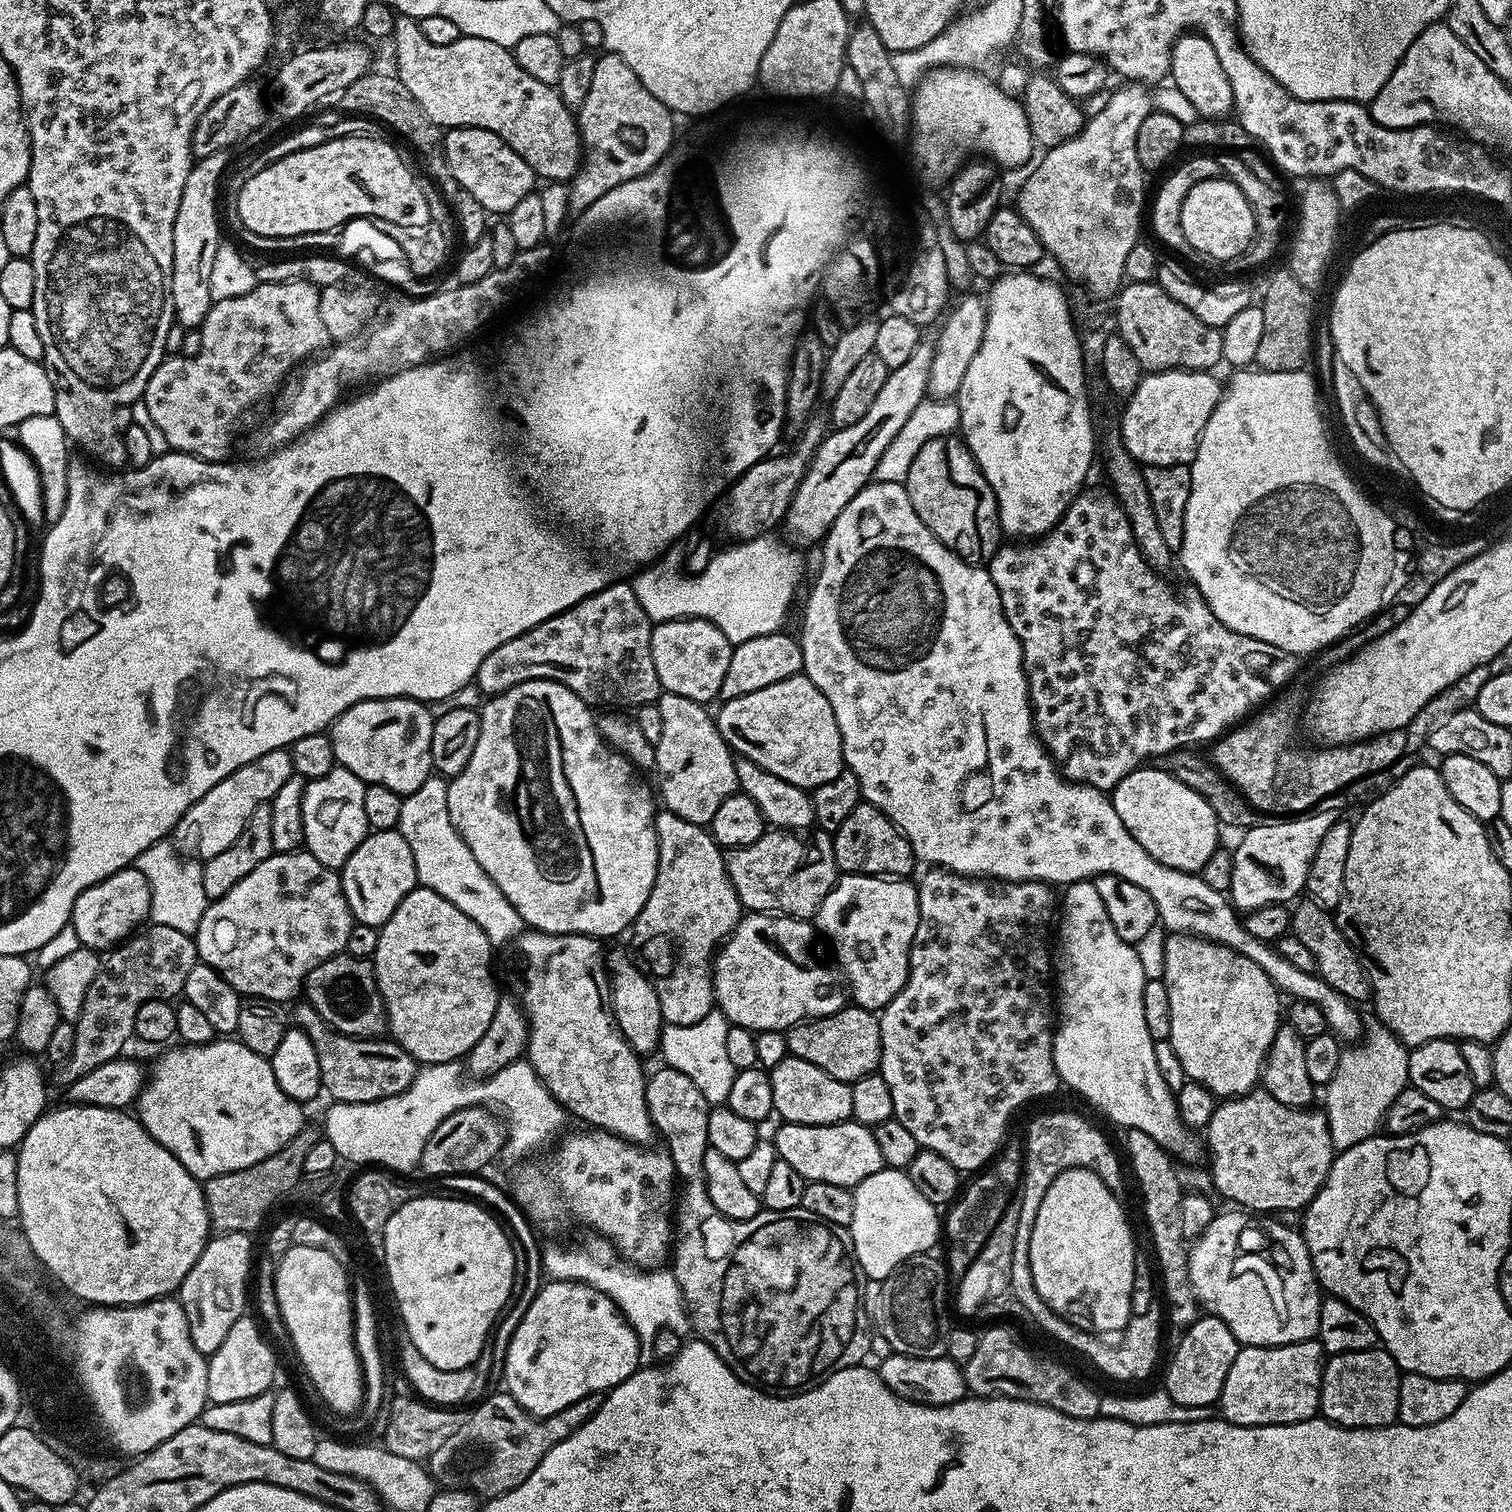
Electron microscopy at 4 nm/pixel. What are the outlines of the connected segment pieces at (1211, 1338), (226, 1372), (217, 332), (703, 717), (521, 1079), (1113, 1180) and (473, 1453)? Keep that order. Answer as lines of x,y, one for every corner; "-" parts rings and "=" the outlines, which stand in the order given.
1201,1315
1200,1319
1188,1328
1183,1329
1180,1341
1172,1352
1172,1361
1164,1372
1163,1391
1178,1402
1178,1406
1206,1406
1212,1408
1222,1394
1222,1386
1226,1386
1226,1374
1230,1374
1230,1366
1234,1366
1234,1358
1240,1353
1241,1345
1230,1334
1230,1326
1216,1316
=
240,1316
238,1322
230,1326
230,1334
226,1334
222,1346
218,1346
218,1350
207,1357
206,1390
209,1401
213,1404
242,1402
242,1398
254,1398
254,1394
262,1394
273,1387
271,1384
276,1376
276,1356
272,1353
271,1346
264,1341
265,1333
261,1325
255,1319
252,1321
250,1316
=
310,280
257,283
254,290
238,294
238,298
215,301
198,329
202,334
202,350
193,356
169,355
158,370
150,374
142,399
171,451
185,452
199,460
223,461
227,457
224,455
232,448
236,423
276,387
279,389
293,375
297,365
315,357
329,343
322,315
322,296
320,300
316,287
=
661,691
659,700
656,701
658,706
658,714
662,714
662,738
658,738
656,743
656,767
654,769
655,775
660,775
660,792
658,788
658,796
662,801
664,799
663,807
669,812
678,814
678,818
686,818
686,822
694,822
695,824
702,824
705,826
711,825
714,814
718,814
718,806
722,806
722,802
726,802
726,798
730,798
738,790
736,783
736,756
734,755
728,743
722,738
722,734
718,730
713,713
705,707
705,705
694,702
690,698
682,698
682,694
670,694
669,692
=
518,1059
510,1066
506,1066
502,1070
498,1070
495,1072
495,1074
493,1074
493,1076
487,1078
469,1078
462,1071
462,1068
462,1073
460,1073
459,1067
461,1068
461,1065
456,1062
450,1064
425,1064
423,1066
417,1067
414,1082
410,1082
410,1086
405,1090
405,1092
402,1094
394,1094
390,1098
382,1098
378,1102
358,1102
357,1104
341,1104
339,1102
329,1103
330,1106
328,1108
328,1113
326,1113
324,1116
323,1135
330,1142
330,1146
334,1146
336,1155
341,1161
349,1160
349,1162
352,1164
364,1164
360,1166
379,1166
381,1169
387,1170
392,1174
404,1174
400,1172
408,1172
411,1170
411,1168
413,1168
413,1170
419,1169
420,1159
422,1158
422,1150
426,1146
426,1142
430,1138
430,1134
434,1134
434,1130
438,1130
440,1123
442,1123
442,1121
446,1118
450,1118
450,1114
454,1114
463,1108
474,1108
477,1106
487,1106
492,1110
500,1110
496,1108
504,1108
504,1112
502,1111
502,1119
506,1125
506,1139
504,1141
504,1150
502,1156
503,1159
506,1158
508,1160
516,1160
515,1162
523,1161
525,1158
539,1153
536,1151
538,1151
539,1148
542,1147
543,1144
555,1134
555,1132
561,1131
560,1133
563,1133
565,1131
564,1119
566,1119
566,1113
564,1107
560,1105
555,1098
553,1098
553,1096
550,1094
550,1090
548,1090
544,1083
540,1081
538,1074
532,1069
532,1066
528,1063
527,1059
=
1048,1110
1048,1120
1041,1120
1038,1114
1031,1117
1027,1128
1032,1132
1032,1156
1024,1156
1023,1180
1027,1183
1024,1198
1023,1216
1020,1217
1019,1233
1016,1241
1016,1268
1028,1268
1028,1228
1032,1228
1032,1216
1036,1216
1036,1204
1040,1204
1040,1196
1044,1196
1044,1188
1050,1187
1050,1182
1062,1170
1067,1168
1087,1168
1096,1164
1100,1168
1098,1178
1109,1184
1126,1184
1125,1173
1116,1176
1116,1165
1122,1162
1121,1157
1108,1145
1108,1140
1088,1120
1083,1120
1076,1112
1058,1112
=
499,1391
486,1397
472,1413
469,1411
464,1425
428,1457
426,1467
437,1485
446,1488
467,1485
481,1498
501,1496
514,1490
514,1486
530,1478
534,1466
546,1458
549,1450
570,1438
570,1434
585,1424
604,1401
604,1396
595,1392
586,1398
578,1398
574,1406
566,1406
566,1410
558,1410
558,1414
541,1418
520,1408
507,1391

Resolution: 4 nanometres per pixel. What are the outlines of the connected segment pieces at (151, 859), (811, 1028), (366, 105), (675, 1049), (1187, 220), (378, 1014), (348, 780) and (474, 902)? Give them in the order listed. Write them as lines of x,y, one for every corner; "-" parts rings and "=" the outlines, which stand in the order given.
167,839
159,840
150,850
142,850
135,865
142,874
146,874
146,882
150,882
151,923
170,926
174,930
182,930
182,934
195,937
198,922
202,922
202,914
208,909
209,899
202,887
202,864
199,859
185,858
177,852
=
845,1006
829,1016
804,1020
789,1028
786,1035
791,1055
806,1058
806,1062
814,1062
814,1066
818,1066
818,1070
826,1070
830,1078
838,1078
851,1085
858,1078
873,1075
879,1069
882,1038
880,1017
875,1012
=
369,72
357,81
350,82
346,90
334,90
334,94
326,94
323,107
325,109
341,108
341,113
363,114
368,118
375,117
380,122
385,120
398,135
405,136
428,159
426,168
429,173
440,172
440,168
448,168
444,157
442,129
434,122
430,122
430,118
426,118
422,106
414,102
414,94
410,94
410,90
406,90
406,86
402,86
402,82
394,74
=
713,1010
702,1018
702,1022
694,1022
694,1026
674,1026
665,1024
660,1031
659,1055
664,1055
663,1063
669,1068
678,1070
702,1090
706,1102
710,1106
724,1106
728,1103
730,1086
734,1086
737,1068
726,1051
726,1034
730,1025
718,1010
=
1227,178
1204,181
1191,187
1182,204
1181,222
1193,253
1201,252
1212,260
1233,262
1256,237
1254,210
1250,210
1250,202
1246,202
1246,194
1238,190
1235,180
=
347,954
326,958
305,978
302,992
307,1003
316,1007
321,1018
342,1034
371,1040
388,1032
386,1006
378,990
376,971
368,960
359,960
=
339,766
332,768
330,774
322,774
322,778
314,778
305,783
302,798
303,847
310,854
314,854
314,858
318,858
322,866
337,870
343,868
346,858
350,858
350,854
354,854
354,850
358,850
358,846
368,836
370,829
366,822
365,799
364,781
358,778
358,774
350,774
350,770
=
433,774
426,778
426,782
422,782
422,786
418,786
418,790
402,799
398,830
414,853
417,885
434,890
434,894
442,894
442,898
458,906
466,918
478,922
478,926
482,926
482,934
486,934
493,946
511,945
525,931
524,919
518,910
514,910
514,906
510,906
506,894
494,886
494,878
490,878
490,874
478,866
474,854
470,854
470,846
462,842
462,834
454,830
454,822
450,822
450,810
446,810
447,793
448,780

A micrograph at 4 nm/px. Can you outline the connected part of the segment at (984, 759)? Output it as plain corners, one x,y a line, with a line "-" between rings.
880,480
867,484
857,496
850,498
850,502
846,502
846,510
842,510
842,514
838,514
838,518
830,526
830,530
827,536
824,537
822,547
819,551
822,554
822,562
819,564
817,572
820,573
817,574
816,585
813,586
812,593
809,594
808,601
804,604
804,625
801,626
800,632
798,631
800,649
802,650
802,662
804,663
803,675
808,676
810,682
814,682
814,686
818,686
818,690
822,690
822,694
826,694
826,702
830,702
830,710
834,710
834,722
838,722
838,730
842,734
842,754
844,755
844,762
847,771
854,773
858,778
861,797
863,797
867,803
873,804
878,810
882,810
882,814
886,814
886,818
890,818
890,822
894,822
894,826
910,842
912,852
916,855
917,861
919,861
921,865
928,864
924,866
944,868
948,872
957,872
960,876
987,878
988,880
1038,880
1040,883
1049,886
1057,886
1056,884
1060,884
1059,886
1067,886
1079,880
1092,880
1097,876
1126,878
1126,882
1134,882
1134,886
1139,886
1141,890
1146,890
1146,894
1150,894
1150,898
1154,898
1156,919
1169,933
1179,934
1181,936
1200,936
1204,940
1218,942
1222,946
1226,946
1230,950
1234,950
1238,954
1250,958
1250,962
1262,966
1264,973
1276,983
1277,989
1279,989
1285,997
1291,998
1292,1000
1314,1002
1314,1006
1318,1006
1318,1010
1322,1010
1322,1014
1326,1018
1326,1022
1333,1036
1344,1042
1355,1042
1360,1039
1364,1031
1364,1020
1362,1019
1362,1015
1360,1016
1359,1010
1356,1009
1359,1007
1357,1007
1353,1001
1347,1000
1342,994
1338,994
1338,990
1334,990
1329,986
1316,972
1298,970
1296,966
1291,965
1290,962
1286,962
1286,958
1282,958
1282,954
1277,952
1269,941
1254,938
1254,934
1250,934
1250,930
1246,930
1246,926
1244,925
1243,919
1238,915
1237,909
1232,907
1231,899
1229,899
1225,893
1206,886
1206,882
1199,874
1167,868
1166,866
1162,866
1162,862
1150,858
1150,854
1146,854
1146,850
1142,850
1141,844
1138,843
1138,838
1134,838
1134,834
1130,834
1130,830
1126,830
1126,825
1122,823
1122,818
1118,818
1118,810
1114,810
1112,797
1109,793
1099,792
1098,789
1089,784
1076,784
1072,780
1068,780
1064,777
1063,772
1056,767
1055,762
1052,761
1051,754
1046,751
1044,743
1040,741
1040,737
1037,736
1034,731
1034,725
1032,723
1032,703
1028,700
1028,679
1026,678
1026,670
1024,669
1022,646
1018,642
1014,630
1010,630
1010,622
1006,622
1004,611
1002,610
1002,598
998,598
998,586
994,586
992,576
988,573
987,567
966,563
958,554
954,554
949,550
949,548
931,532
926,526
926,522
922,522
922,518
918,518
918,514
914,514
914,506
910,506
910,498
906,494
903,484
899,484
898,482
882,482

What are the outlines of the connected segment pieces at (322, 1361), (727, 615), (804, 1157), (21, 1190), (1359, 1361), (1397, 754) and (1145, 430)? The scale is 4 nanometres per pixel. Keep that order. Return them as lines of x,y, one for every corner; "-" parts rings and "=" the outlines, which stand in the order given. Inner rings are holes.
292,1244
276,1266
276,1301
287,1339
292,1339
292,1348
317,1394
336,1412
360,1412
365,1379
353,1332
350,1276
342,1261
326,1250
=
771,535
759,536
756,540
733,543
728,546
732,548
725,552
717,551
712,557
710,571
705,576
700,576
700,580
680,580
680,576
676,576
676,564
680,564
680,556
685,549
673,546
631,581
632,589
638,602
642,602
642,610
646,610
646,614
656,624
667,620
705,620
718,626
733,646
750,642
752,638
762,638
764,634
774,634
785,627
784,619
787,618
788,611
792,608
792,599
800,588
806,560
803,555
799,556
795,552
797,549
791,543
779,544
772,539
776,538
=
846,1120
830,1126
806,1126
781,1123
774,1136
776,1155
790,1162
806,1182
834,1182
834,1186
855,1189
870,1174
886,1167
882,1150
878,1150
876,1133
869,1125
=
65,1103
65,1108
49,1107
43,1116
39,1116
34,1126
20,1139
16,1157
18,1158
18,1227
24,1232
33,1252
41,1260
42,1266
55,1283
60,1283
72,1296
77,1296
88,1306
102,1308
125,1308
131,1304
145,1304
151,1300
162,1300
171,1297
180,1287
180,1283
190,1274
194,1262
202,1254
202,1250
210,1239
208,1223
208,1207
204,1201
204,1189
201,1181
191,1176
150,1134
140,1125
139,1119
131,1111
119,1108
103,1108
89,1104
=
1380,1346
1337,1356
1329,1355
1324,1361
1319,1415
1331,1424
1341,1424
1343,1428
1385,1428
1387,1424
1397,1423
1401,1375
1400,1367
1396,1365
1394,1358
=
1273,699
1251,718
1229,728
1211,745
1210,759
1216,769
1244,795
1257,813
1269,812
1272,818
1307,814
1336,792
1390,767
1407,751
1405,729
1383,732
1350,745
1295,748
1292,735
1296,732
1296,704
1292,700
1280,699
=
1188,368
1141,375
1118,421
1126,450
1141,466
1191,465
1202,430
1222,395
1222,384
1212,375
1211,371
1191,372

